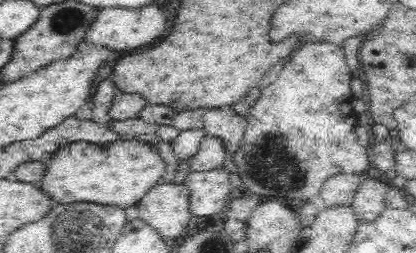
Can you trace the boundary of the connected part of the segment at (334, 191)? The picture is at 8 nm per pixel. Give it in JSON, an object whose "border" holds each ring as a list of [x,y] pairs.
{"border":[[[356,174],[332,176],[325,182],[319,195],[327,207],[350,206],[365,177]]]}

